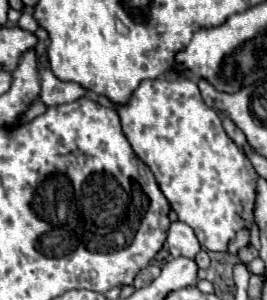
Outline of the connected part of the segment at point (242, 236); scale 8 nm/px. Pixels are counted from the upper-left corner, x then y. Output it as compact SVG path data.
M242 228L242 230L236 232L234 240L228 244L228 252L230 252L230 254L236 254L240 248L248 246L248 242L250 242L250 230L248 230L248 228Z

